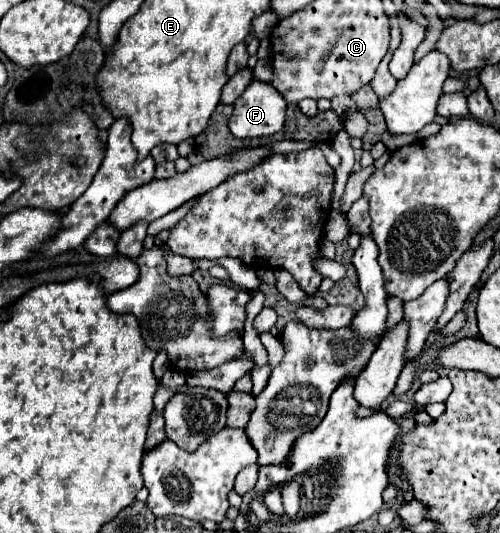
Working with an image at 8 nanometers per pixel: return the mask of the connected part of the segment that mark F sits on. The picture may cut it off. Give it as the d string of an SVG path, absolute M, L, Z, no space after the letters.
M251 82L237 98L229 118L229 130L235 138L273 136L283 128L285 100L267 82Z

